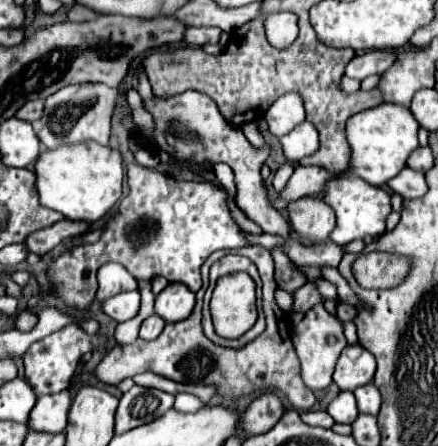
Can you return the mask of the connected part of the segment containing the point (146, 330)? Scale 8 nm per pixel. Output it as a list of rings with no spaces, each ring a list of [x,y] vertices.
[[[153,314],[147,320],[143,320],[141,330],[139,330],[139,338],[143,338],[143,340],[155,340],[163,332],[163,328],[165,328],[165,320],[159,318],[157,314]]]

